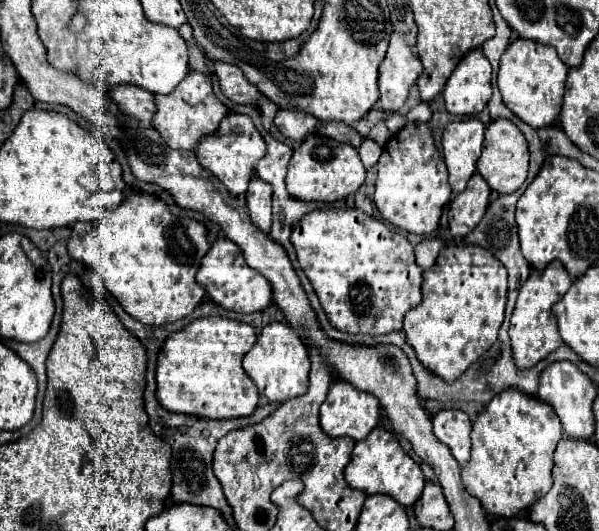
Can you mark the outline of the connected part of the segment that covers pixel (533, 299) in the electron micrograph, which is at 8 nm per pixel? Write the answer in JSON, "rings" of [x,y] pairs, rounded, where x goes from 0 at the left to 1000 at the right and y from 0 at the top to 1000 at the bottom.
{"rings":[[[922,493],[908,512],[888,508],[885,524],[875,531],[875,542],[868,542],[861,580],[851,599],[851,621],[848,621],[848,633],[855,644],[855,674],[868,697],[888,693],[895,682],[908,678],[915,667],[922,667],[938,648],[922,576],[938,565],[952,535],[955,535],[955,524],[938,505],[938,497]]]}

